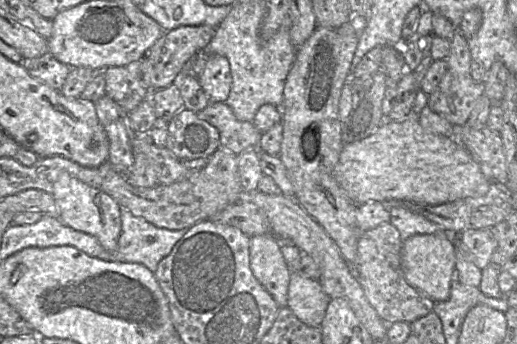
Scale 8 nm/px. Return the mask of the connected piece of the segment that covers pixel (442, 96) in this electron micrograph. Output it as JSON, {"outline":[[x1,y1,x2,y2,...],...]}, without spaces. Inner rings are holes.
{"outline":[[456,30,451,41,450,54,447,57,448,68,436,89,430,94,427,105,457,128,467,124,471,113,485,92,485,83,477,83,471,76,472,56,467,40]]}

